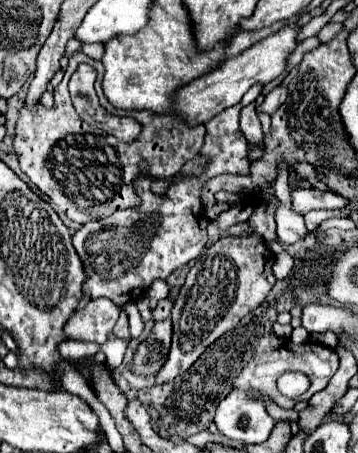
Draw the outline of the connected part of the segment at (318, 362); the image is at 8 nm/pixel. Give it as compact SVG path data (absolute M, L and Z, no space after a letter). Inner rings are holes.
M265 334L261 338L257 338L255 346L253 346L253 356L251 360L247 362L247 366L243 366L243 370L239 372L239 376L235 378L233 382L233 388L235 390L243 390L243 392L263 392L267 394L273 402L277 402L281 408L293 408L299 400L309 400L315 392L323 390L327 386L327 382L331 380L331 376L335 374L335 370L339 368L339 356L335 350L329 350L327 346L321 346L321 344L313 344L313 342L305 342L305 344L293 344L291 340L285 340L285 338L277 338L275 334ZM289 370L299 370L303 374L309 376L309 390L299 396L297 400L291 400L291 398L285 398L279 390L277 390L277 378L283 374L283 372L289 372Z

